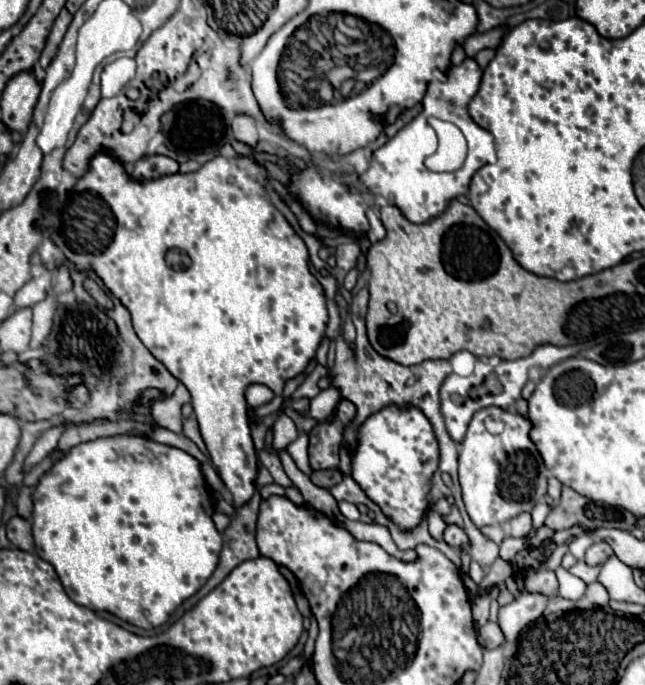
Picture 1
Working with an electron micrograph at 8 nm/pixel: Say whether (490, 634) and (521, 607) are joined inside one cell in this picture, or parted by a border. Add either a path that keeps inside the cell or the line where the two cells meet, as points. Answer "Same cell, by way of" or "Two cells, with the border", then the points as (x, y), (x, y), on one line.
Two cells, with the border (498, 621), (498, 624), (500, 625), (502, 632), (504, 633), (506, 645)

